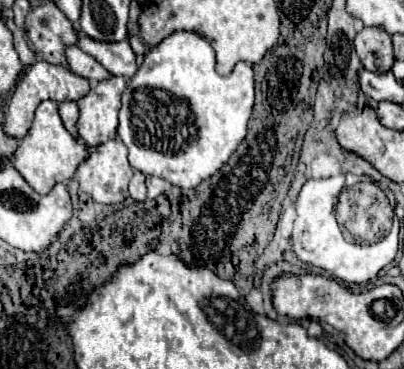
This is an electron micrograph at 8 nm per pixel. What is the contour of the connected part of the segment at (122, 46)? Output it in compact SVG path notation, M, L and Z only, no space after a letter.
M77 31L77 45L95 57L111 75L121 75L121 77L131 77L137 71L135 63L135 53L131 51L131 45L127 39L121 43L97 43L97 39L89 39L89 35Z

